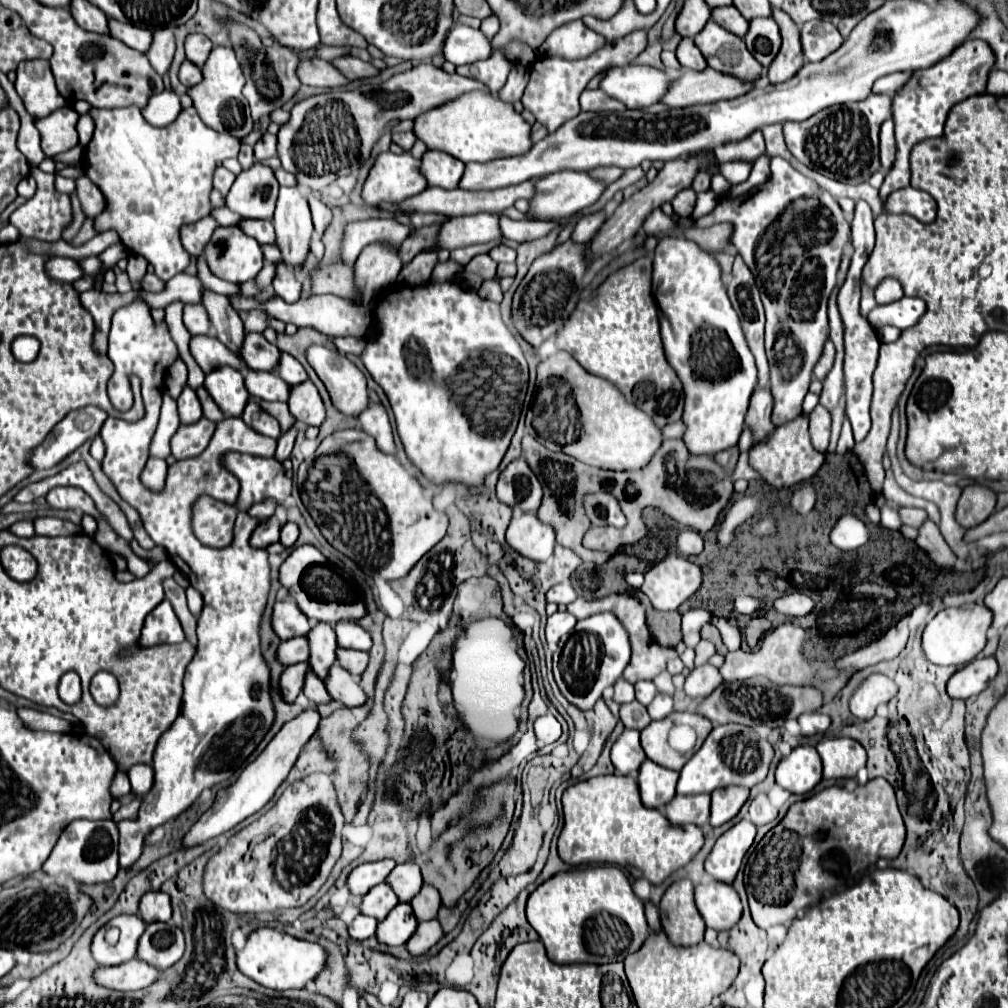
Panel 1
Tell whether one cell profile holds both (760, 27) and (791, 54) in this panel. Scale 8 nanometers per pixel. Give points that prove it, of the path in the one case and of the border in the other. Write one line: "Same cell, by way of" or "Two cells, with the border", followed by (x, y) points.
Two cells, with the border (765, 70), (769, 69), (782, 46), (781, 29), (777, 21), (772, 17)

